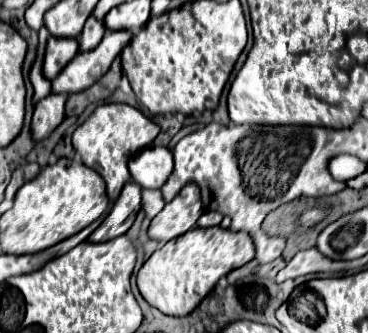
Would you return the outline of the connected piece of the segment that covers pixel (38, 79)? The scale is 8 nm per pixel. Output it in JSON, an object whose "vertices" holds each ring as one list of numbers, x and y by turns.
{"vertices":[[43,50,37,52,37,58,35,58,35,62,31,66,31,72,29,72,29,80,31,80,33,90,35,90,33,106,37,106,37,102,43,100,51,92,51,82,41,74,41,66,43,66]]}

